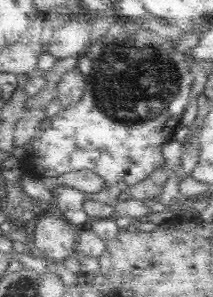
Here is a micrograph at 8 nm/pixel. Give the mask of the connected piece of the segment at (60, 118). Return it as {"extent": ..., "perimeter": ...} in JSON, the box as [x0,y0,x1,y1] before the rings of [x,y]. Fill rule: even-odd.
{"extent":[20,16,194,228],"perimeter":[[[126,16],[110,25],[106,34],[78,53],[76,59],[77,68],[85,79],[82,97],[76,99],[74,107],[62,108],[55,116],[41,121],[39,128],[29,140],[30,153],[24,161],[20,161],[20,168],[23,173],[40,178],[60,177],[64,173],[82,169],[100,175],[105,181],[105,187],[98,193],[83,193],[69,186],[52,189],[57,207],[64,217],[68,218],[68,223],[81,228],[84,223],[90,221],[83,209],[86,201],[100,201],[113,207],[119,202],[120,195],[128,191],[131,185],[148,177],[155,169],[164,167],[162,145],[174,139],[175,131],[190,101],[194,77],[184,52],[172,44],[170,37],[162,37],[154,30],[140,26],[138,19]]]}

